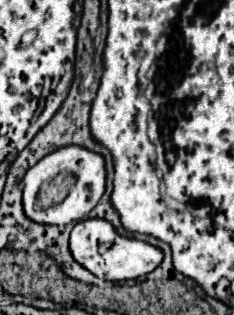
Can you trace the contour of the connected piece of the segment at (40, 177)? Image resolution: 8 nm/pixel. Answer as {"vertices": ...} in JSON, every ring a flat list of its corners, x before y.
{"vertices":[[66,145,28,169,24,177,24,211,44,225,66,225,88,215,106,191,106,161,100,153,80,145]]}

